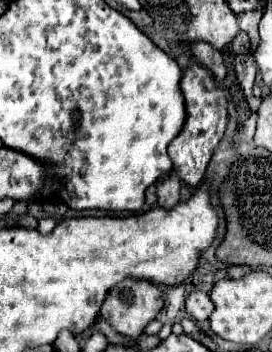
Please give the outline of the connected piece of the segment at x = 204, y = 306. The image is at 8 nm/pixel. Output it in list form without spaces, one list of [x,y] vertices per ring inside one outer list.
[[[192,292],[186,298],[186,312],[194,318],[194,320],[208,320],[210,314],[214,312],[214,302],[210,300],[210,296],[206,292]]]

